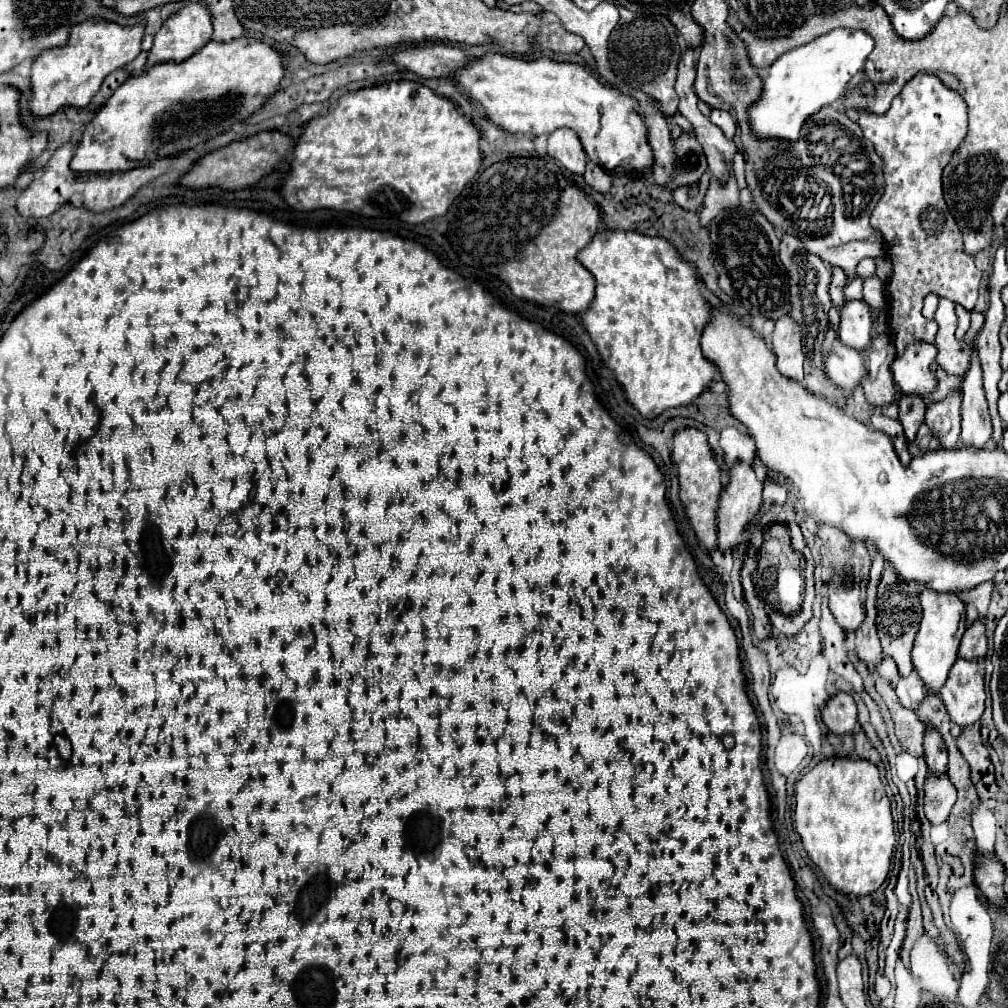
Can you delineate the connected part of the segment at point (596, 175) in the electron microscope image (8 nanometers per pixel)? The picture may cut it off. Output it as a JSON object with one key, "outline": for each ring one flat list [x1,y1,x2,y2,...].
{"outline":[[588,161,588,163,586,163,584,179,586,179,586,183,588,183,590,187,594,187,594,189,600,191,600,193,610,191,610,187,612,187,612,175,610,175,606,169,602,169,600,165,596,165,594,161]]}

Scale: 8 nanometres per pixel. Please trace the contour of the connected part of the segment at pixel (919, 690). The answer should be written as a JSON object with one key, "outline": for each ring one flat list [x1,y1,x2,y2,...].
{"outline":[[912,671,908,677,902,677,896,685,896,695,898,695,902,707,906,707,906,709,916,709,920,705,920,701,926,697,926,693,928,691,924,689,916,671]]}

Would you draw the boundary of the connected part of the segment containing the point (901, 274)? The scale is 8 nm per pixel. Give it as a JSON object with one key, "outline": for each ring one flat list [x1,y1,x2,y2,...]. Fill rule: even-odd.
{"outline":[[916,75,904,85,902,93,892,101,892,109,888,109,884,115,860,109,858,125,864,137,874,145,876,153,884,159,886,187,880,203,872,213,872,227,882,233,888,245,886,253,894,263,894,273,888,283,888,293,890,293,888,317,892,321,890,333,896,337,894,345,898,349,898,355,902,355,906,347,914,341,922,341,922,343,936,341,938,325,922,315,922,303,928,293,936,293,940,297,958,301,966,309,972,309,978,299,982,273,976,269,974,259,964,253,960,229,954,217,950,215,942,193,942,171,950,163,962,139,966,137,966,101,960,99,958,91,948,89,938,77]]}

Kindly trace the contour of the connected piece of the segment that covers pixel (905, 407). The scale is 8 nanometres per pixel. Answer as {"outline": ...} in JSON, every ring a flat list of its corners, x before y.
{"outline":[[900,397,898,399,900,407,900,423,904,427,904,433,908,441,914,441,918,427,924,423,924,413,926,413,926,403,920,397]]}

